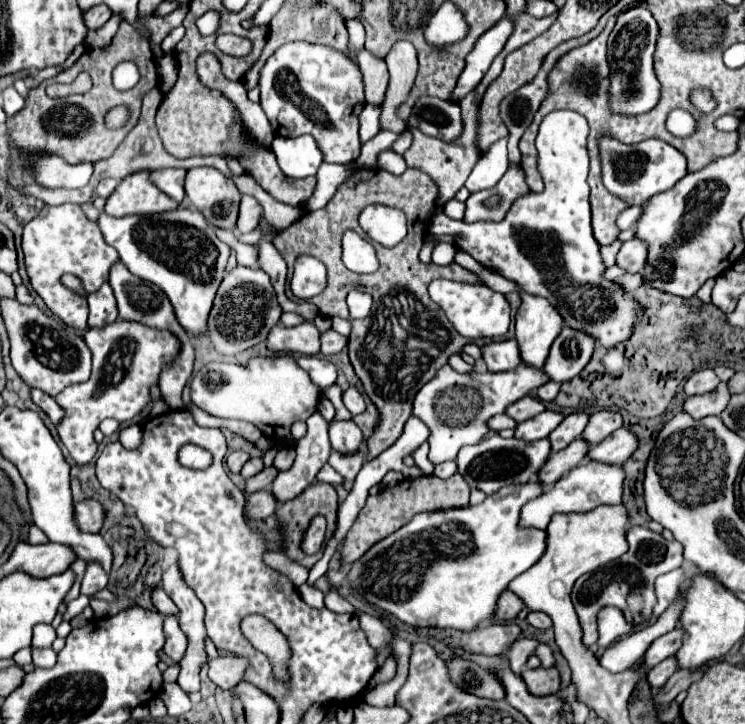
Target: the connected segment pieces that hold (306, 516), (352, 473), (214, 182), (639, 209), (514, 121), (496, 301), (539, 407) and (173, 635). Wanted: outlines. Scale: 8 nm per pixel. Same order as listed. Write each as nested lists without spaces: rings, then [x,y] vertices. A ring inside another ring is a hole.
[[[315,482],[313,486],[309,486],[303,494],[299,494],[297,498],[289,500],[289,502],[283,502],[277,512],[275,512],[275,518],[277,518],[277,526],[279,526],[279,532],[281,532],[281,550],[285,552],[287,558],[299,562],[301,566],[305,568],[311,568],[319,558],[321,554],[315,554],[315,556],[303,556],[299,544],[301,544],[301,538],[303,538],[303,532],[305,528],[309,526],[307,522],[311,522],[311,518],[315,514],[323,514],[327,518],[327,534],[333,536],[335,534],[335,528],[337,528],[337,508],[339,508],[339,498],[335,496],[335,488],[327,482]]]
[[[363,444],[359,452],[355,452],[355,456],[339,456],[339,452],[331,452],[331,466],[345,478],[343,486],[347,492],[351,490],[353,480],[365,462],[365,452],[367,452],[367,444]]]
[[[209,166],[191,168],[185,178],[185,192],[187,192],[191,206],[195,206],[207,218],[209,224],[235,232],[235,220],[239,216],[241,192],[235,188],[235,182],[229,176],[225,176],[217,168],[209,168]]]
[[[631,206],[629,210],[625,210],[623,216],[621,216],[621,226],[623,226],[623,228],[635,228],[635,226],[637,226],[637,220],[639,220],[641,214],[643,214],[643,208],[645,208],[645,206]]]
[[[583,34],[581,38],[565,40],[557,48],[553,48],[549,52],[549,56],[543,60],[543,64],[541,64],[541,68],[537,72],[539,76],[535,76],[535,80],[527,82],[517,92],[513,92],[513,94],[509,94],[509,96],[505,96],[501,100],[499,114],[501,114],[501,120],[505,122],[505,126],[509,128],[509,162],[517,164],[521,160],[517,144],[519,144],[519,138],[523,136],[525,128],[531,124],[533,114],[537,112],[539,104],[543,102],[543,98],[547,94],[547,74],[549,74],[549,70],[553,68],[555,60],[559,56],[563,56],[565,52],[575,48],[581,40],[589,40],[589,36]]]
[[[433,280],[429,284],[431,300],[445,312],[453,328],[465,338],[495,338],[507,334],[509,328],[509,302],[503,294],[493,292],[485,284],[463,284],[451,280]]]
[[[525,396],[525,398],[517,400],[515,404],[511,404],[511,406],[507,408],[507,414],[509,414],[511,418],[515,418],[517,422],[523,422],[523,420],[529,420],[529,418],[541,414],[543,410],[545,410],[545,406],[543,406],[541,400],[533,398],[533,396]]]
[[[165,616],[163,622],[165,622],[165,636],[167,636],[163,650],[167,652],[169,658],[179,662],[183,658],[183,652],[187,650],[187,636],[183,636],[177,616]]]

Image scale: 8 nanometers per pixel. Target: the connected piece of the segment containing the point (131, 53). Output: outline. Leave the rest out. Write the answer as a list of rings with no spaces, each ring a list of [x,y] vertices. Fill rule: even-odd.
[[[121,22],[119,32],[115,34],[115,38],[111,40],[109,46],[87,48],[83,52],[83,56],[69,70],[61,72],[59,76],[55,76],[53,80],[47,80],[47,82],[69,82],[69,78],[77,76],[83,70],[89,72],[91,80],[93,80],[93,88],[89,92],[85,92],[81,96],[53,100],[45,94],[45,82],[41,82],[37,88],[29,90],[29,94],[25,98],[25,108],[7,120],[7,128],[17,146],[17,152],[11,156],[11,160],[13,160],[11,184],[25,186],[31,180],[27,176],[25,164],[19,158],[19,152],[51,152],[51,154],[61,156],[69,164],[75,164],[75,162],[77,164],[79,162],[95,164],[95,162],[111,156],[115,152],[115,148],[121,144],[121,140],[127,136],[127,132],[135,126],[135,122],[139,118],[139,110],[141,110],[141,98],[145,96],[147,90],[151,90],[155,86],[155,62],[153,62],[153,54],[149,52],[147,38],[139,36],[139,32],[135,32],[135,28],[131,28],[131,24]],[[125,60],[131,60],[137,64],[141,78],[133,90],[121,92],[121,90],[115,90],[115,86],[111,82],[111,72],[115,70],[115,66],[119,62],[125,62]],[[115,106],[125,106],[129,110],[129,120],[125,126],[111,130],[105,124],[105,116]]]

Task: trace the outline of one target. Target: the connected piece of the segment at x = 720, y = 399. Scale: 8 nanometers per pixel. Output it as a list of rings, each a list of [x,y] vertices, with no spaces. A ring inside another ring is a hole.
[[[721,382],[713,392],[709,394],[701,394],[701,396],[689,396],[685,400],[685,406],[683,410],[687,414],[691,414],[693,418],[705,418],[705,416],[719,416],[723,412],[723,408],[727,408],[729,404],[729,388],[727,388],[727,382]]]

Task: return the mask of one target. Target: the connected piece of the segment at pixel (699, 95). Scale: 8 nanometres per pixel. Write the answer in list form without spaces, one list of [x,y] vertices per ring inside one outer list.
[[[696,88],[692,90],[690,100],[693,106],[704,114],[713,111],[716,106],[715,100],[708,89]]]

